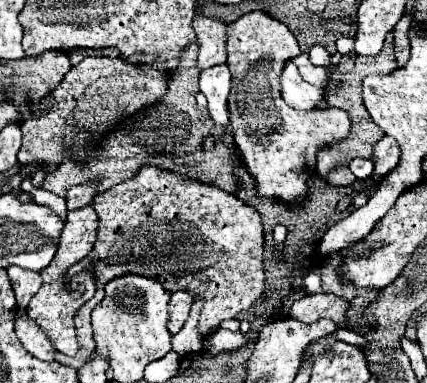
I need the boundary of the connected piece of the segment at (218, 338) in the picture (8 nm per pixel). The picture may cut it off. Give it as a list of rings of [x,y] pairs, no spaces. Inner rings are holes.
[[[217,329],[217,333],[211,333],[209,337],[205,337],[205,345],[203,349],[209,355],[217,355],[217,353],[229,353],[235,351],[239,347],[247,345],[247,337],[241,331],[227,331],[227,329]]]

